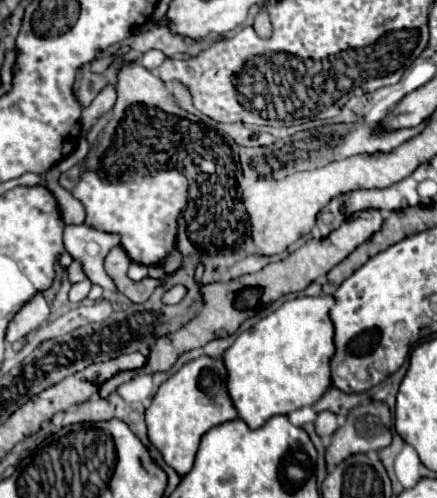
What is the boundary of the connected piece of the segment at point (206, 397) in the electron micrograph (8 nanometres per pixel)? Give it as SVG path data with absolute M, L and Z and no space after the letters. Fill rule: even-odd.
M200 356L186 362L174 376L160 384L150 408L146 410L148 438L162 452L166 464L170 464L180 476L188 474L194 464L194 456L202 434L210 428L234 420L238 410L228 394L228 372L224 358Z

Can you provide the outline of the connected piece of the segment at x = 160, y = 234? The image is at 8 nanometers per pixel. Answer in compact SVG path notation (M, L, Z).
M162 170L156 176L144 176L134 182L124 182L124 184L112 184L112 182L102 182L96 174L84 172L72 194L84 204L86 208L86 226L102 230L102 232L112 232L122 236L122 248L128 252L128 256L134 262L140 264L158 264L174 246L176 246L176 216L184 208L186 194L188 194L188 180L178 172L178 170Z

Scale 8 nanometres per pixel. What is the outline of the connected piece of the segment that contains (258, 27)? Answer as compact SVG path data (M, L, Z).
M262 4L254 16L254 30L260 34L260 38L268 38L272 34L272 24L270 24L270 18L266 14L266 4Z

